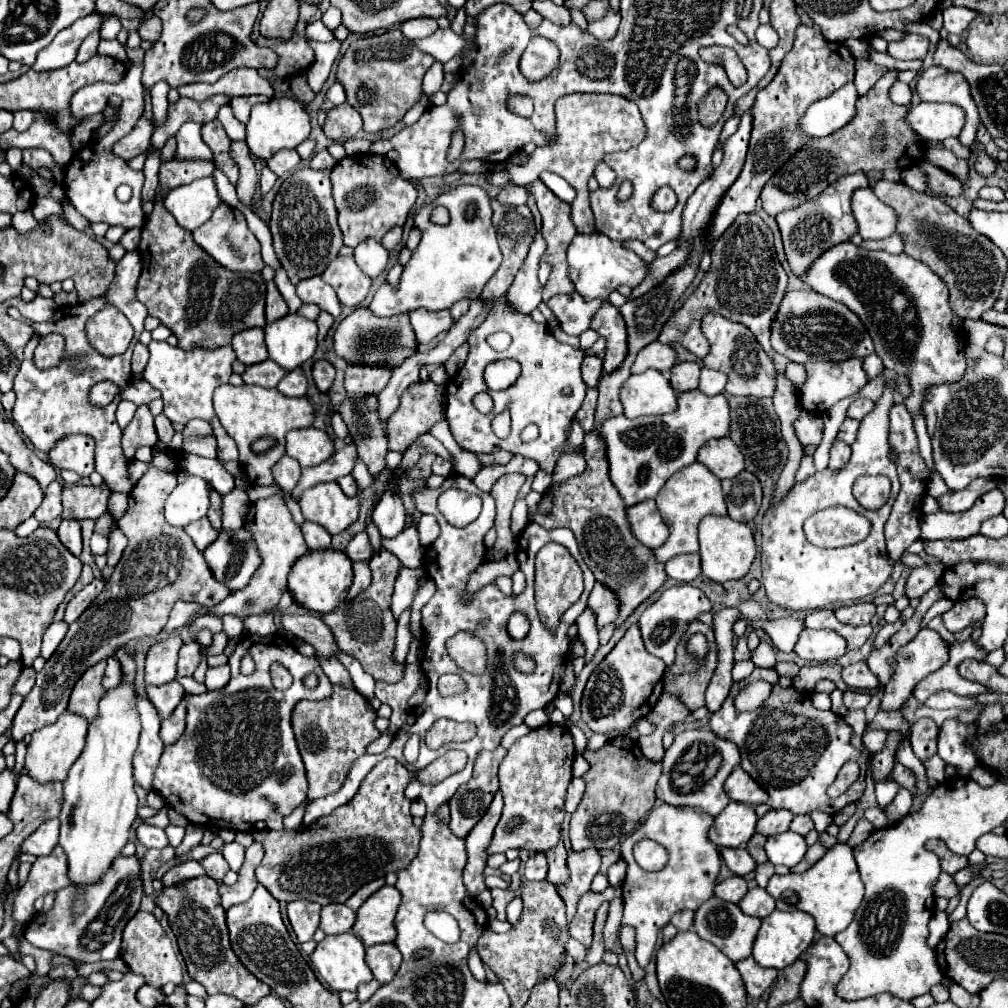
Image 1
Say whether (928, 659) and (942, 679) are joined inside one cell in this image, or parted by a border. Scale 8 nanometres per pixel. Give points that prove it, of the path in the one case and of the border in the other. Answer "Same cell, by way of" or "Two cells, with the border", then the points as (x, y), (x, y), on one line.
Two cells, with the border (913, 696), (914, 687), (924, 677), (931, 675), (948, 662), (949, 646)

